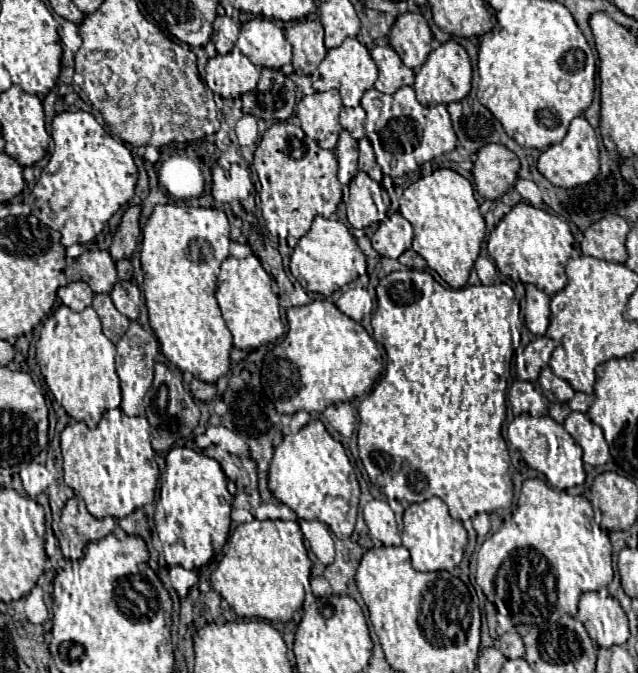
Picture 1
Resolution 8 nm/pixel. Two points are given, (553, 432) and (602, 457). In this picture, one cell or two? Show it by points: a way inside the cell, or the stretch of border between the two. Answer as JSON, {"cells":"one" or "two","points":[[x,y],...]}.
{"cells":"two","points":[[563,424],[568,434],[571,434],[582,447],[583,463],[587,467]]}

